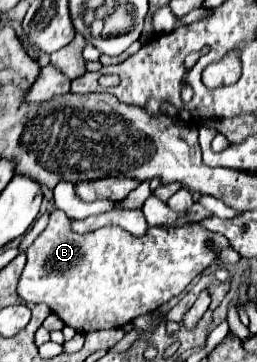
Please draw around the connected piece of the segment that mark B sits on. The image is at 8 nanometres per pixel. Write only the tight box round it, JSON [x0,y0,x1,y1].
[18,210,230,332]

